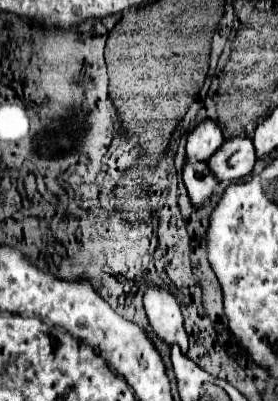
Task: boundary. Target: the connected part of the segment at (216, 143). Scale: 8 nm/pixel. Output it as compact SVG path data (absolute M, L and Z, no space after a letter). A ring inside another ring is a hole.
M211 119L203 121L187 137L187 163L207 163L223 141L221 129Z

